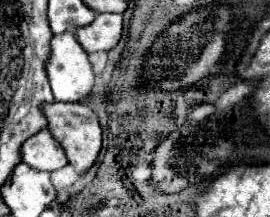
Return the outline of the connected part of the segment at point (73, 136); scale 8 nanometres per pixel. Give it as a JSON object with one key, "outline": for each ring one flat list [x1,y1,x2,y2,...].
{"outline":[[52,102,52,104,44,104,40,110,44,112,44,116,48,120,50,134,64,148,68,164,78,174,84,174,94,164,94,160,100,152,100,146,102,146,102,130,100,130,96,114,86,104,76,104,76,102]]}

